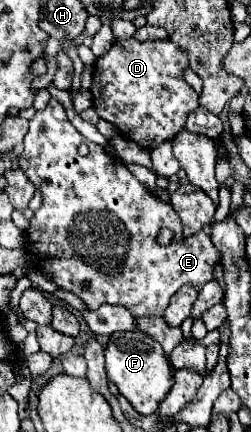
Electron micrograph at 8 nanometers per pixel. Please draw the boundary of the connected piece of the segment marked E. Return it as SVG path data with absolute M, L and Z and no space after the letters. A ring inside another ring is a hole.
M50 99L48 107L36 111L36 115L30 119L30 129L24 137L24 153L18 159L22 171L42 193L42 207L34 213L28 231L26 249L30 249L28 255L32 265L40 271L52 273L52 281L60 289L76 293L90 309L112 303L128 307L134 317L164 315L172 295L184 283L200 289L206 281L214 279L212 271L214 265L220 263L220 255L212 245L210 235L200 231L194 237L184 237L180 219L172 205L158 201L118 157L108 155L100 145L82 137L80 131L76 131L76 127L68 121L64 107L56 99ZM82 143L90 147L88 155L84 157L76 151ZM162 227L174 231L174 241L166 247L156 243L156 235Z

